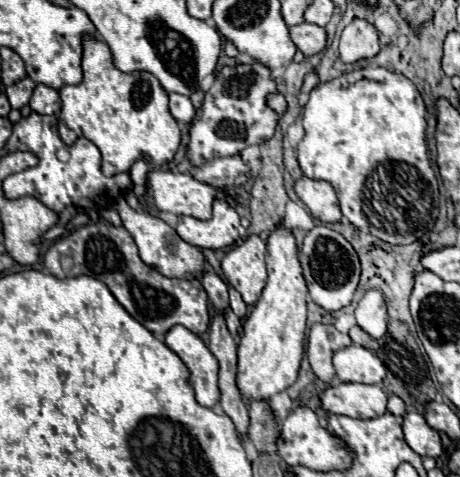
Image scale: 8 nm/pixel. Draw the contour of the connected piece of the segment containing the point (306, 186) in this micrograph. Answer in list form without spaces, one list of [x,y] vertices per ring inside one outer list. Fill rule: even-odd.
[[[302,176],[294,186],[298,198],[310,208],[312,216],[324,224],[340,222],[342,212],[334,188],[324,180],[310,180]]]

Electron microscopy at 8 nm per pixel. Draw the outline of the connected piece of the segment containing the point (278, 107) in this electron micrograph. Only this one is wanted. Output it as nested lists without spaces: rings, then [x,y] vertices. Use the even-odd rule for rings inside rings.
[[[274,92],[274,94],[266,96],[266,104],[268,104],[276,114],[284,112],[284,108],[286,108],[286,100],[284,100],[284,96],[282,96],[280,92]]]

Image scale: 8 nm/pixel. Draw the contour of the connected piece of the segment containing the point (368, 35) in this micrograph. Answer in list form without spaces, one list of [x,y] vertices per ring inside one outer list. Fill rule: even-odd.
[[[352,20],[340,36],[340,58],[342,62],[358,62],[372,58],[380,50],[376,28],[366,20]]]

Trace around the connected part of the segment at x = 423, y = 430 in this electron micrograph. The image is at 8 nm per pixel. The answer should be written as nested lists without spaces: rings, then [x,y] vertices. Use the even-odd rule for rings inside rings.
[[[408,412],[404,416],[404,438],[408,442],[408,446],[420,454],[422,458],[424,456],[432,456],[432,458],[438,458],[442,454],[442,440],[440,440],[440,434],[430,428],[424,420],[422,414],[416,414],[416,412]]]

